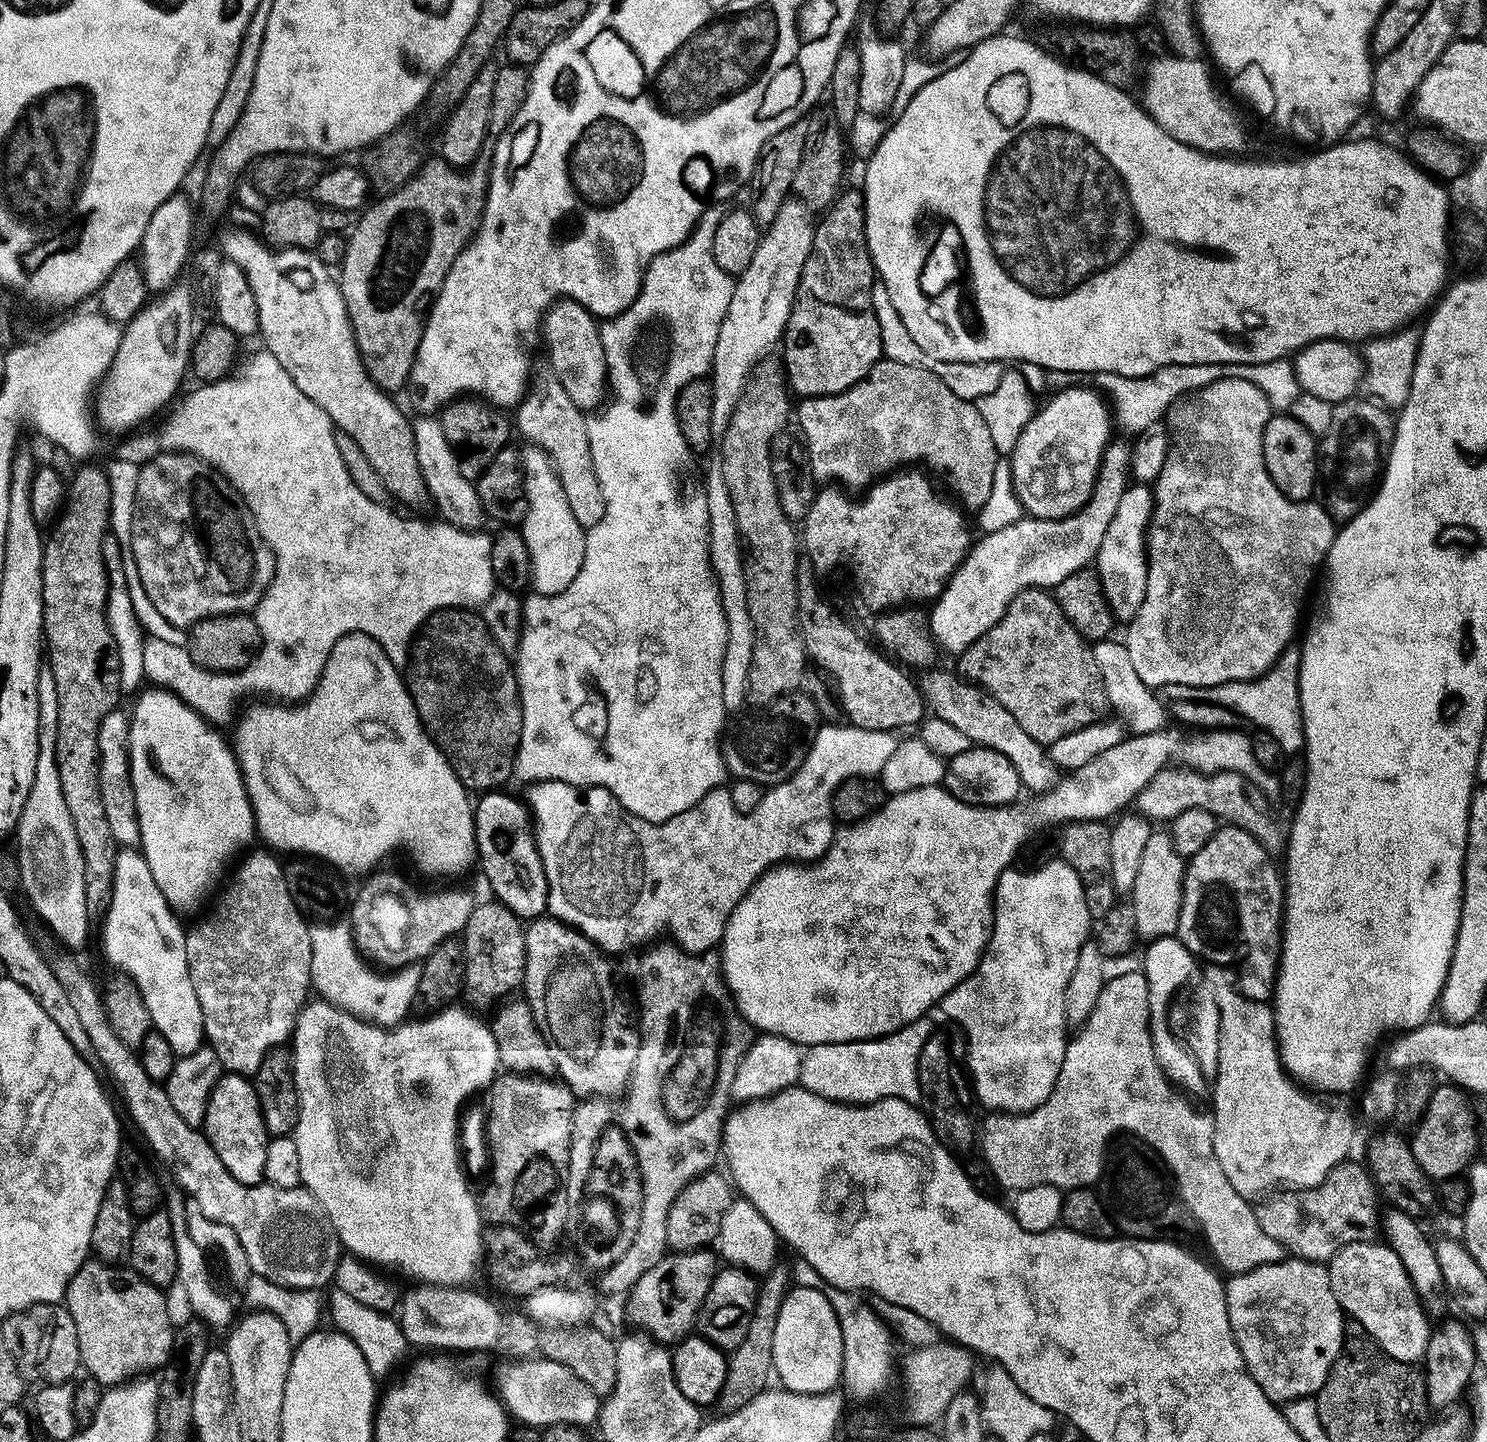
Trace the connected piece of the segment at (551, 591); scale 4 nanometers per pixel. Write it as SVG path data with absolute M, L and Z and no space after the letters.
M532 446L525 447L525 449L525 452L521 451L518 456L522 469L522 517L524 516L524 521L518 524L518 531L527 552L531 591L538 596L553 596L566 590L566 586L576 577L584 557L584 536L581 527L575 522L567 506L559 480L544 454Z

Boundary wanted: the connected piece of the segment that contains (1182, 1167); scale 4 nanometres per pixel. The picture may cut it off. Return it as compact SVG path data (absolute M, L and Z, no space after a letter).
M1140 970L1105 980L1099 985L1092 1009L1083 1017L1084 1025L1065 1046L1064 1057L1061 1060L1059 1057L1044 1103L1033 1112L1023 1114L988 1114L984 1125L978 1128L980 1152L984 1155L989 1174L1002 1187L1012 1188L1013 1193L1039 1184L1049 1184L1061 1190L1092 1186L1098 1180L1096 1148L1102 1147L1111 1138L1112 1132L1133 1132L1142 1143L1149 1144L1160 1155L1161 1162L1172 1175L1174 1188L1176 1183L1179 1203L1184 1203L1189 1214L1200 1223L1213 1258L1228 1274L1247 1272L1250 1268L1285 1259L1284 1248L1274 1242L1274 1238L1266 1238L1255 1219L1244 1217L1239 1204L1241 1201L1230 1194L1213 1161L1206 1156L1204 1160L1203 1154L1196 1149L1196 1112L1182 1097L1176 1096L1177 1089L1156 1069L1157 1063L1150 1047L1147 994L1150 994L1150 989Z

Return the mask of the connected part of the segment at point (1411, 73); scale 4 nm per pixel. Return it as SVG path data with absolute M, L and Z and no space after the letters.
M1440 2L1429 3L1426 14L1422 14L1420 21L1414 25L1414 30L1410 30L1410 34L1406 34L1406 39L1400 43L1396 49L1390 54L1379 57L1375 61L1372 70L1372 98L1371 107L1376 107L1376 112L1386 119L1392 120L1395 116L1400 116L1404 112L1404 107L1409 107L1410 101L1415 97L1418 86L1422 82L1422 78L1426 78L1426 74L1430 74L1430 70L1442 58L1442 54L1448 49L1448 45L1454 39L1454 20L1448 14L1446 9Z

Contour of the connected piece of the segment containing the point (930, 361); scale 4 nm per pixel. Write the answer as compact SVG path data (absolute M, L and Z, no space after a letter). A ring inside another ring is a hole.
M877 282L872 287L872 301L874 302L874 314L878 318L878 326L882 334L882 346L884 356L894 362L902 362L906 366L918 366L924 368L930 374L934 374L943 382L950 391L960 400L980 401L983 396L990 394L998 382L1002 382L1002 374L1006 371L1003 363L995 360L983 360L977 364L963 364L962 362L942 362L938 358L930 358L914 338L902 326L902 318L898 318L898 310L894 310L894 302L890 302L890 294L886 294L886 286Z

